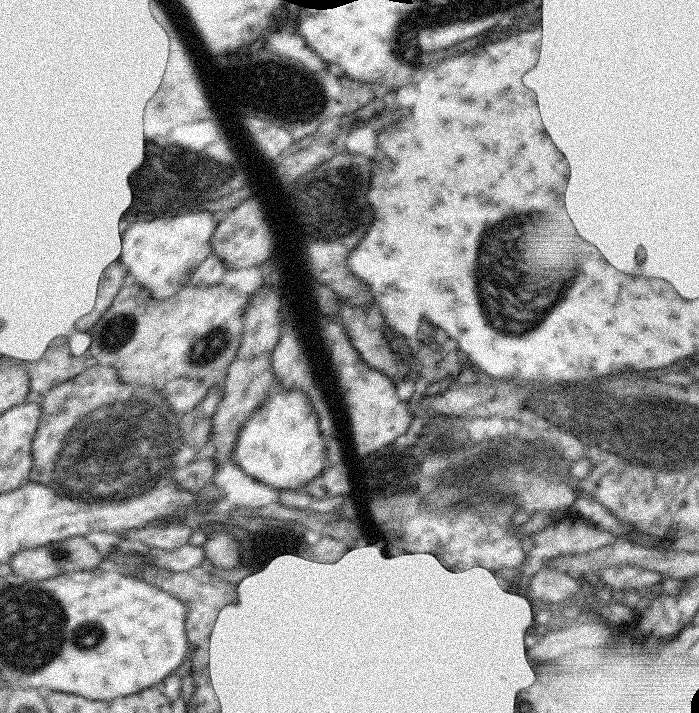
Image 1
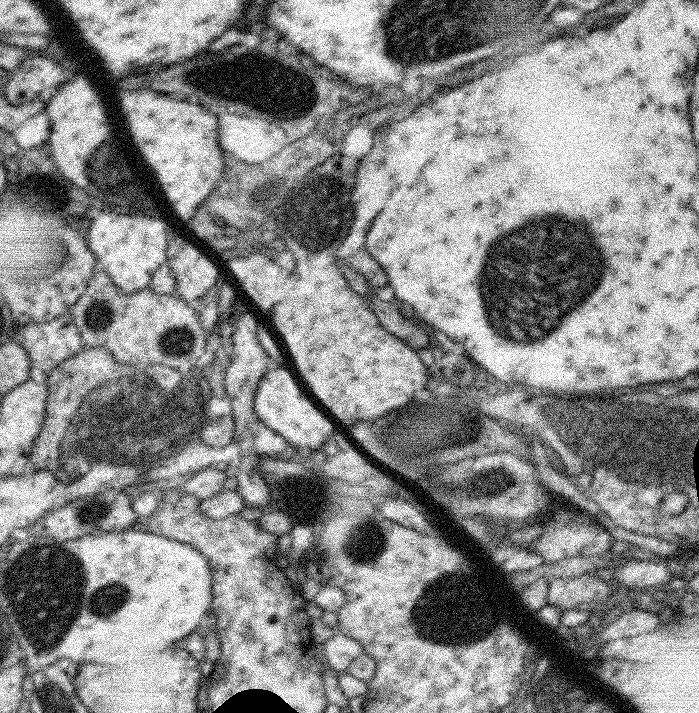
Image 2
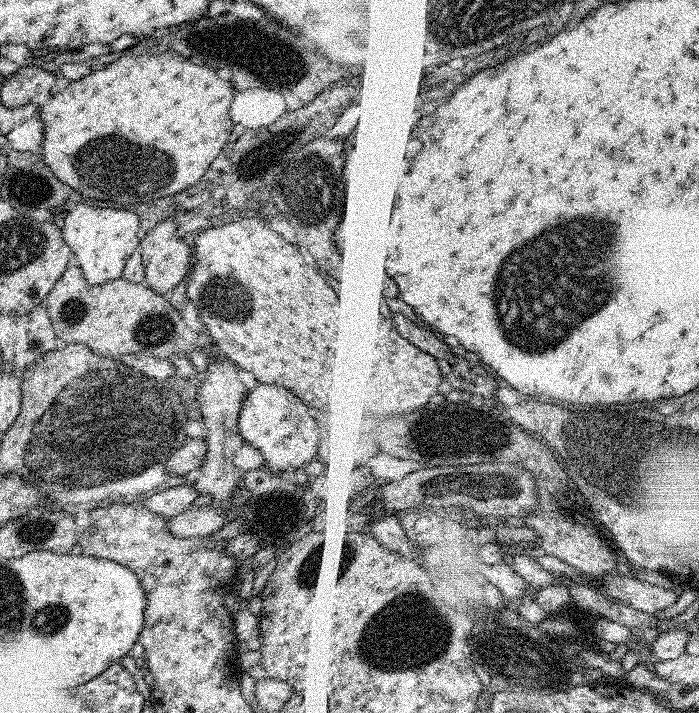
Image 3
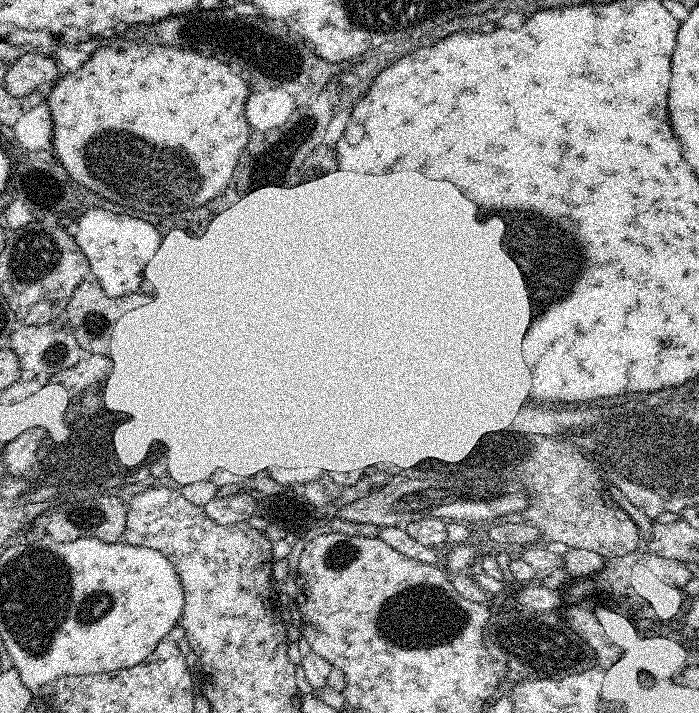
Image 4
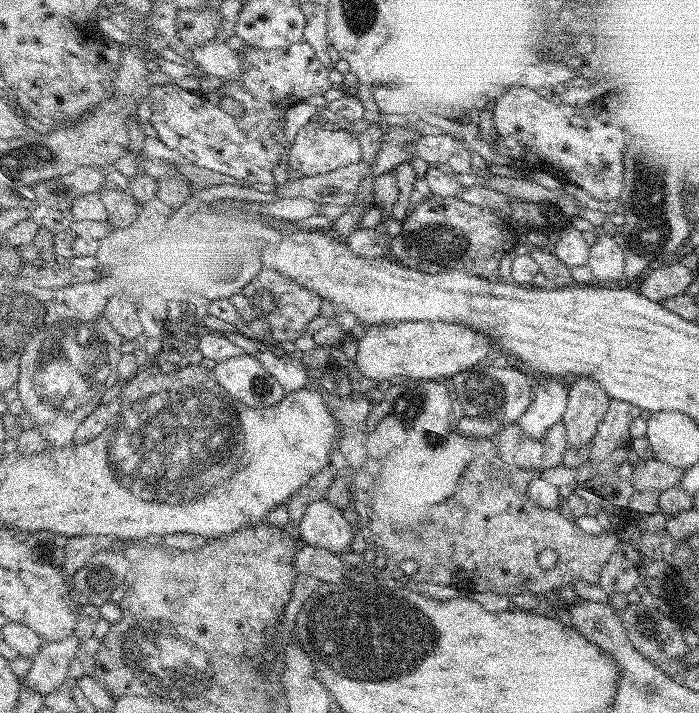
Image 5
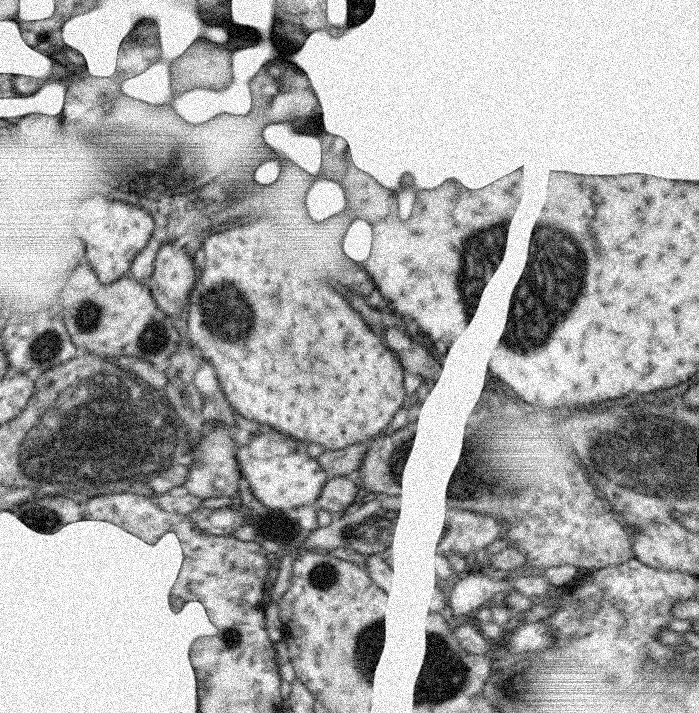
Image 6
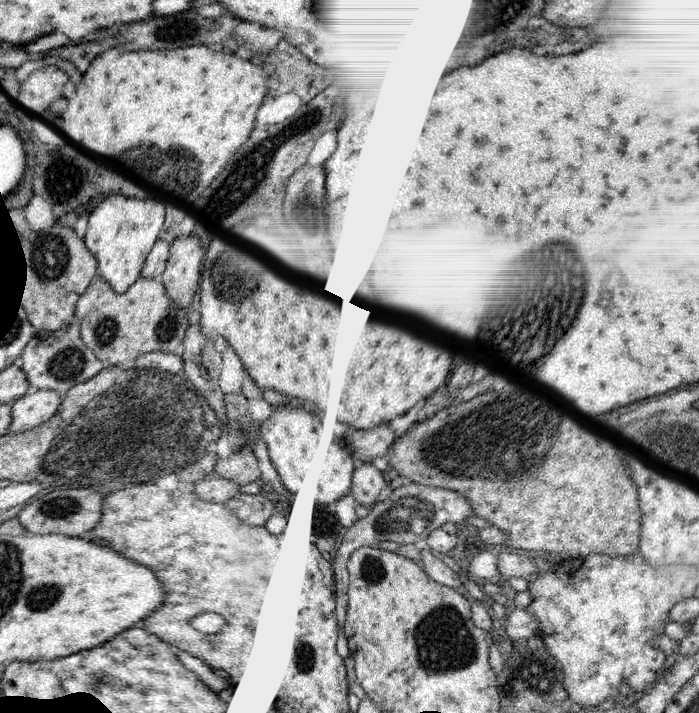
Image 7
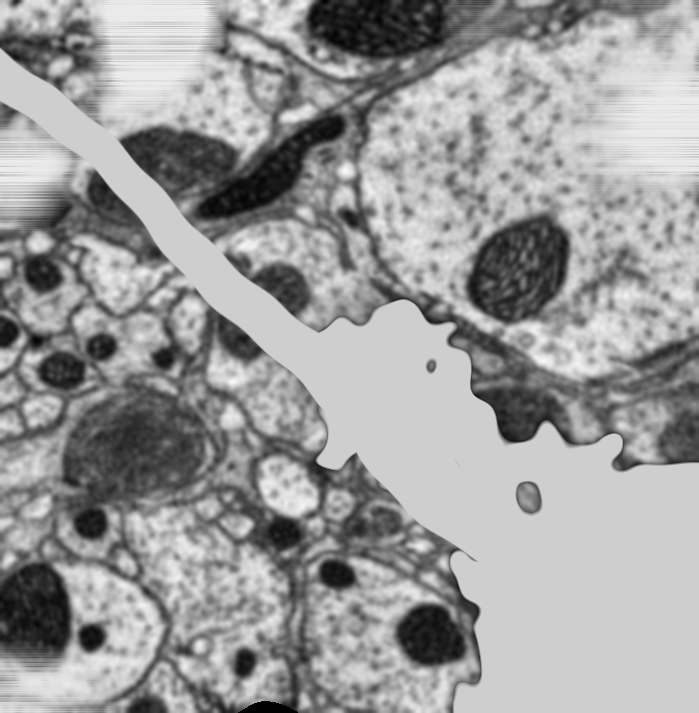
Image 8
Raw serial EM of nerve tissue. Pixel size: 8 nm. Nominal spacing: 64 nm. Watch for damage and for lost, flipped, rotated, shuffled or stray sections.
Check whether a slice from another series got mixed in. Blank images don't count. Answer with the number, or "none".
5

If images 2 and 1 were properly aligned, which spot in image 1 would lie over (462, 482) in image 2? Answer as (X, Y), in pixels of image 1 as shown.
(443, 482)

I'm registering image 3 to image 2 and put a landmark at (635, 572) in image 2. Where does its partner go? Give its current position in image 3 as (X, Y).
(653, 596)

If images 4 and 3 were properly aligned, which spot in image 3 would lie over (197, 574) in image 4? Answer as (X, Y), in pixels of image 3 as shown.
(158, 591)

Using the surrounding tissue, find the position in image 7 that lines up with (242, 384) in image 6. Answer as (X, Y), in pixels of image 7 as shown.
(251, 341)

